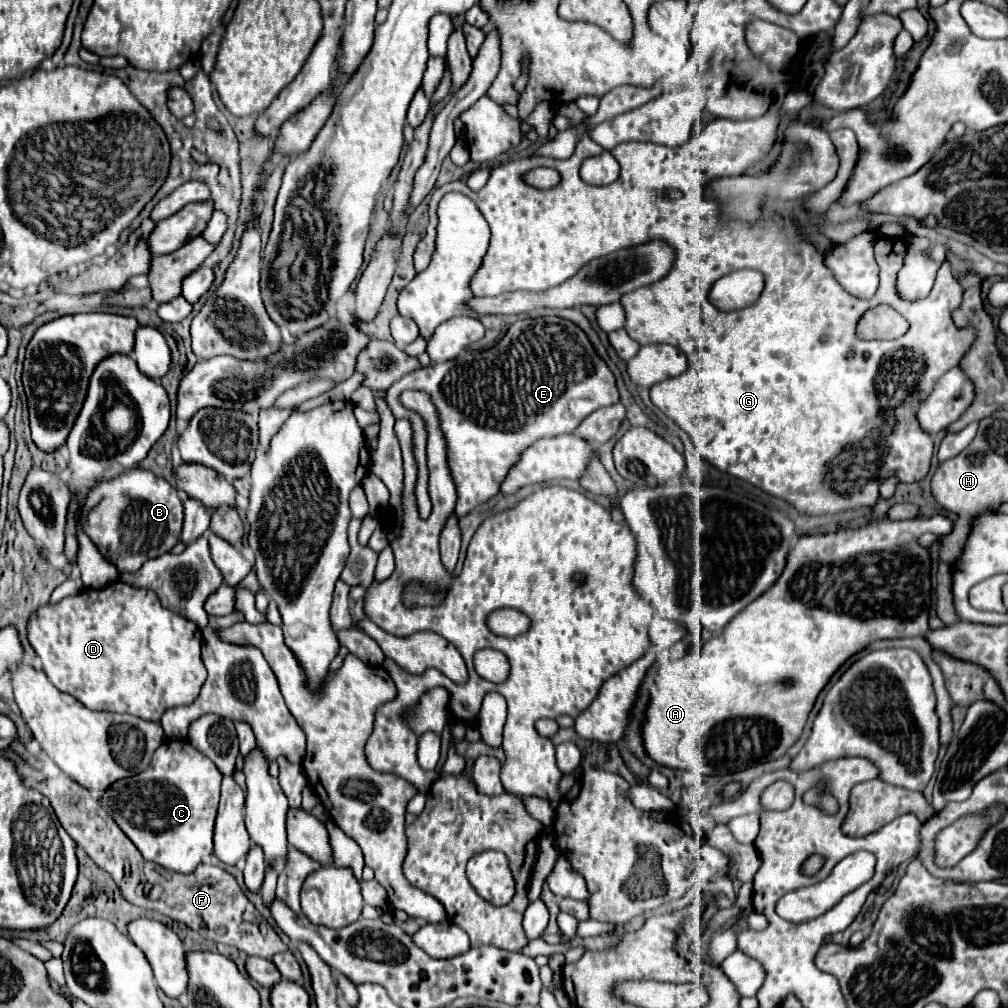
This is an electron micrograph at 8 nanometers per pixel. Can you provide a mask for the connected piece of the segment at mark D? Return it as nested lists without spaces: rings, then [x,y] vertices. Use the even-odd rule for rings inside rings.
[[[119,580],[99,590],[83,590],[59,604],[47,604],[31,616],[29,624],[29,642],[43,660],[43,670],[53,686],[75,696],[91,710],[131,714],[155,722],[161,720],[167,708],[191,704],[199,696],[207,676],[201,662],[201,638],[197,624],[167,610],[155,592]]]

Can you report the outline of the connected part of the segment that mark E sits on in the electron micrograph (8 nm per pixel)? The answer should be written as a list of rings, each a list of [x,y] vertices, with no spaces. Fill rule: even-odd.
[[[557,316],[517,320],[489,350],[463,350],[455,360],[405,374],[387,390],[387,402],[397,420],[407,418],[415,426],[415,458],[419,460],[419,484],[415,492],[421,518],[431,514],[425,452],[427,432],[425,420],[401,404],[399,396],[403,390],[423,390],[439,408],[447,436],[449,468],[459,492],[457,518],[491,500],[509,470],[535,440],[571,434],[587,414],[619,402],[615,378],[595,354],[587,336],[573,322]]]

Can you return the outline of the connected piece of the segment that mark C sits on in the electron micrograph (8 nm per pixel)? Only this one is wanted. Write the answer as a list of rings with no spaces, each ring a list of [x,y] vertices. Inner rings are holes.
[[[165,740],[153,754],[151,764],[141,774],[117,780],[101,794],[101,806],[125,832],[125,836],[139,848],[145,860],[161,864],[167,870],[189,874],[205,856],[213,852],[213,824],[219,804],[221,772],[207,756],[191,746],[189,740]]]

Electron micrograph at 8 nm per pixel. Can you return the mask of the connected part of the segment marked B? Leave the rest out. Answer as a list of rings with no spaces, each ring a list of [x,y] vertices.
[[[133,468],[111,482],[95,484],[83,504],[79,522],[93,544],[111,560],[119,572],[135,572],[147,560],[167,554],[181,536],[183,502],[177,490],[151,470]]]

